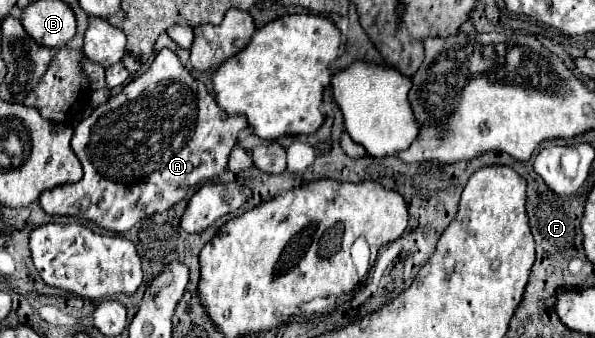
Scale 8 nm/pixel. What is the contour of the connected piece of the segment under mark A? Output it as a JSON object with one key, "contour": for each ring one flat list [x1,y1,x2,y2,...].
{"contour":[[165,47,141,77,113,93,109,101,99,105,75,127,71,147,81,159,83,179,43,191,39,203,47,215,87,219,107,231,125,233,143,217,163,213,177,205,203,181,219,177,229,165,229,155,239,143,239,133,247,127,249,123,245,117,233,117,221,111,207,87,191,77,191,73,179,63,175,51]]}

